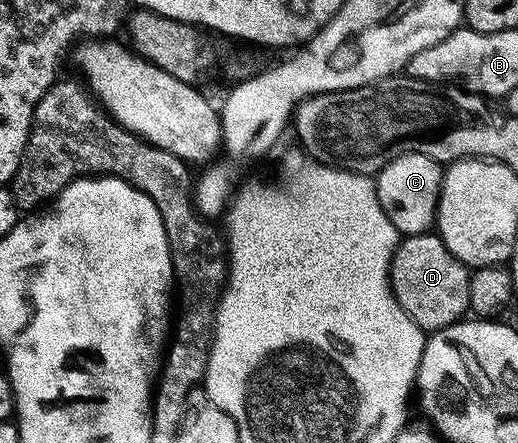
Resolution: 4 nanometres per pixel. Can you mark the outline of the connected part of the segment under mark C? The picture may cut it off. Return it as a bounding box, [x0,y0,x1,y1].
[377,154,444,238]

